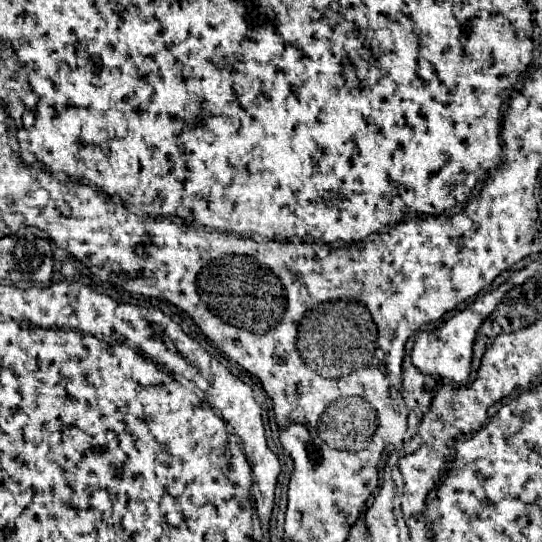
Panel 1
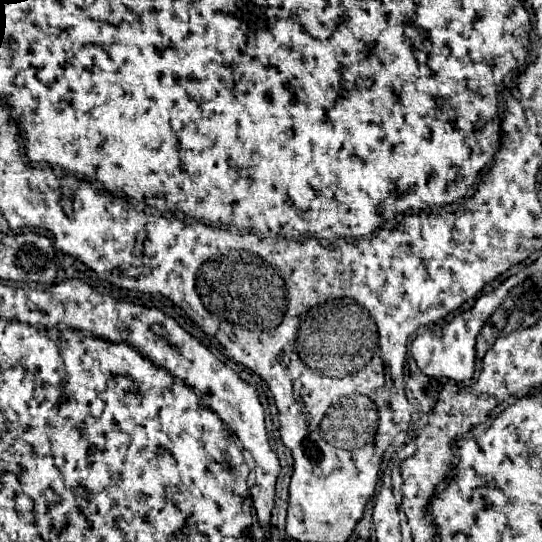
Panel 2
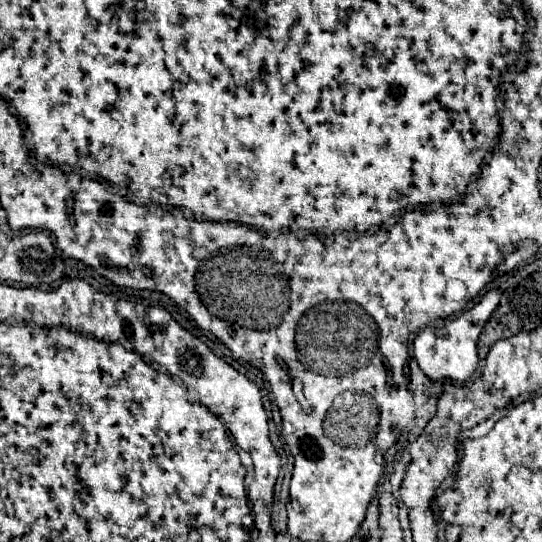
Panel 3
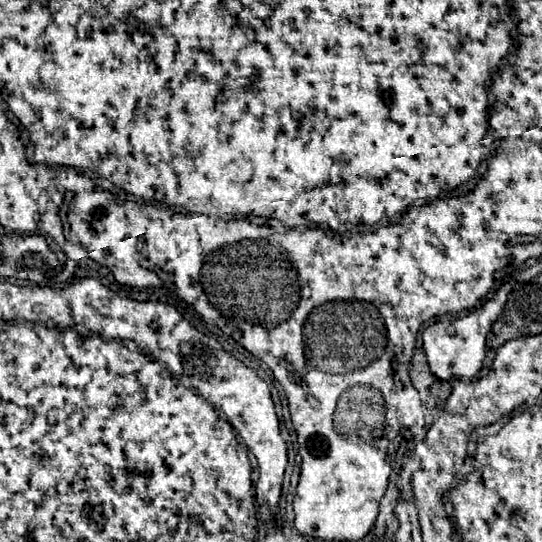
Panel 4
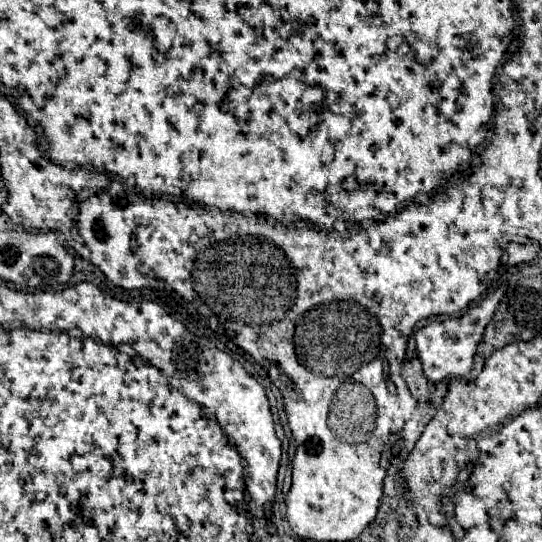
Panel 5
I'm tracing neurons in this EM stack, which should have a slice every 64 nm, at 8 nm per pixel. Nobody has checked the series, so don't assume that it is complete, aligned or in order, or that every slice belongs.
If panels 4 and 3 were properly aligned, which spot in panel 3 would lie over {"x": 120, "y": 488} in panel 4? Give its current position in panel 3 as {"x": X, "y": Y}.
{"x": 113, "y": 490}

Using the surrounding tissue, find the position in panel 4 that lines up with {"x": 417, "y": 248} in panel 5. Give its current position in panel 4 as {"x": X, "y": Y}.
{"x": 424, "y": 246}

